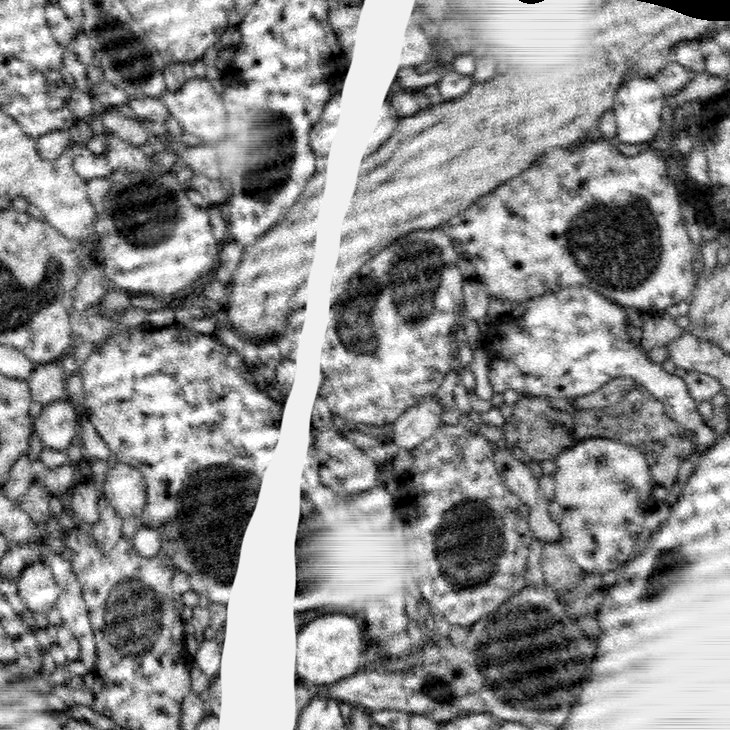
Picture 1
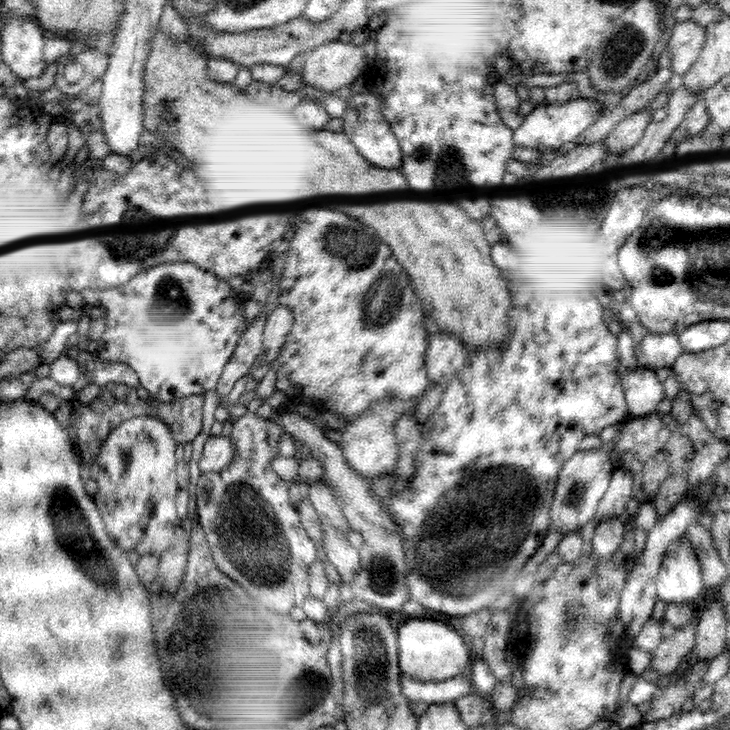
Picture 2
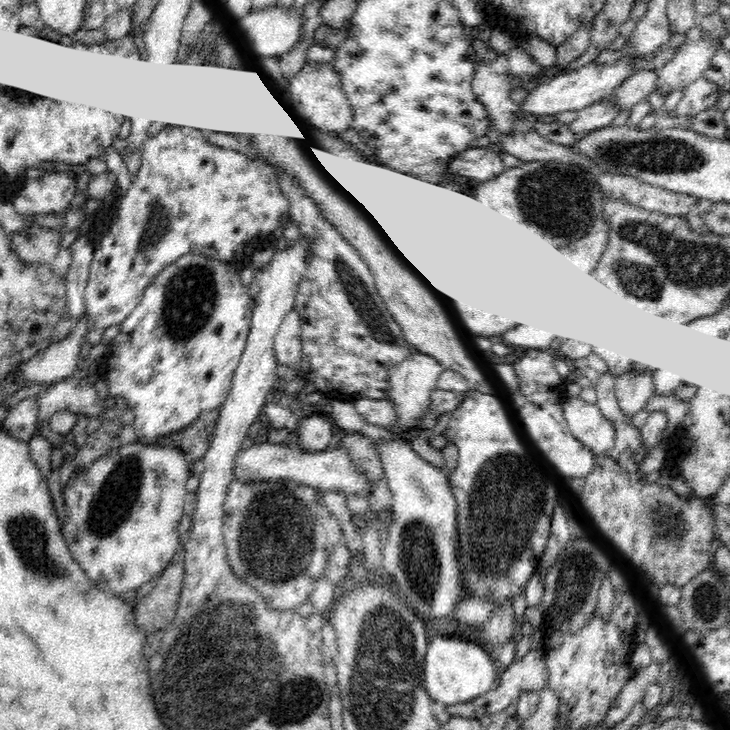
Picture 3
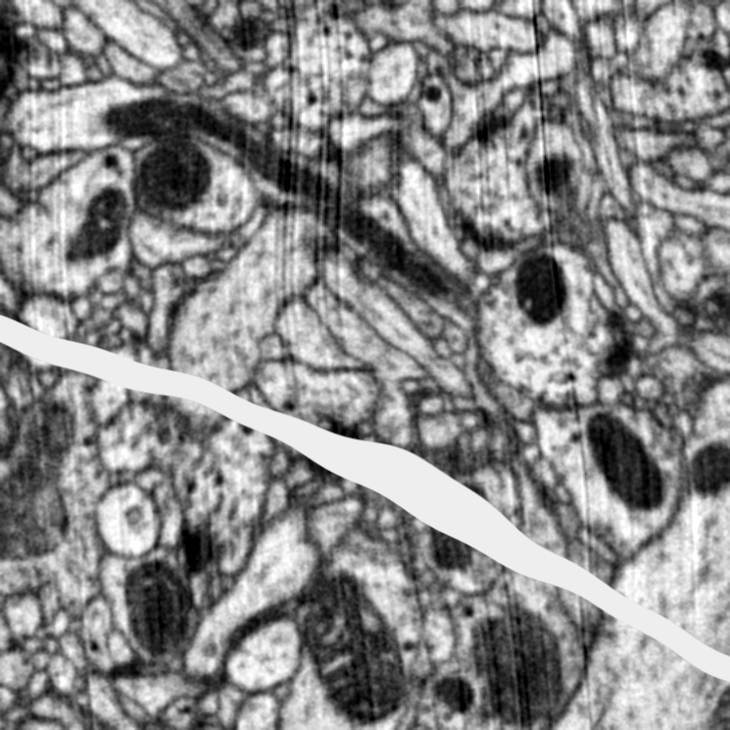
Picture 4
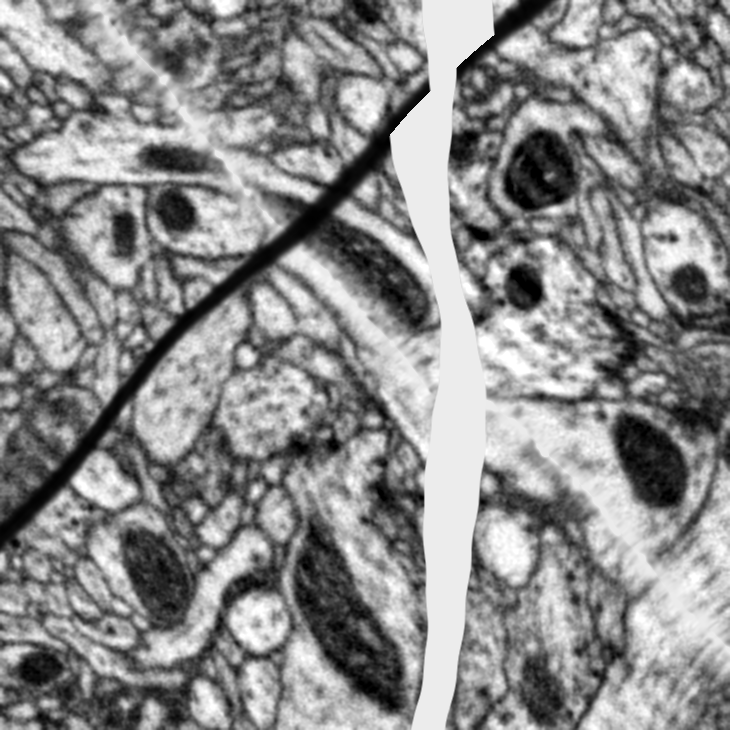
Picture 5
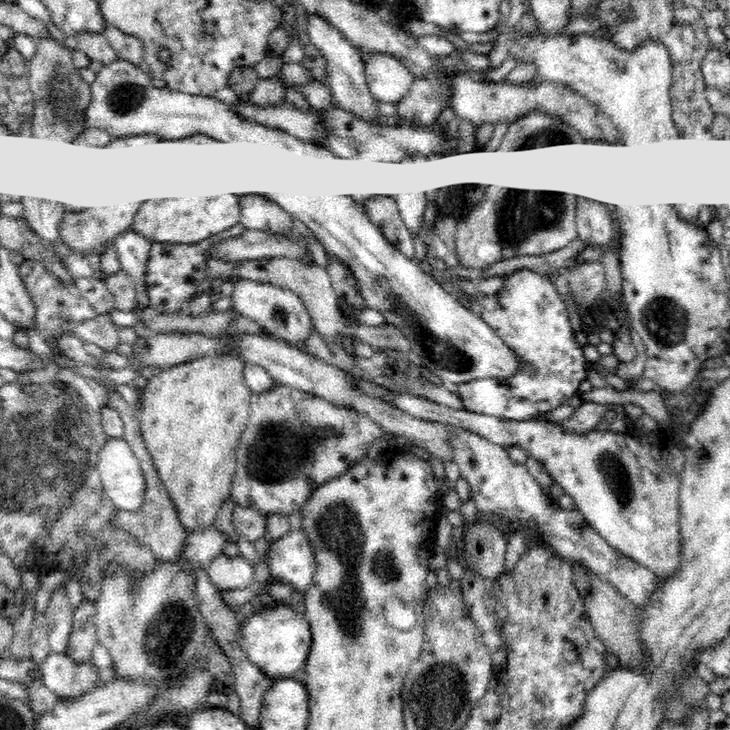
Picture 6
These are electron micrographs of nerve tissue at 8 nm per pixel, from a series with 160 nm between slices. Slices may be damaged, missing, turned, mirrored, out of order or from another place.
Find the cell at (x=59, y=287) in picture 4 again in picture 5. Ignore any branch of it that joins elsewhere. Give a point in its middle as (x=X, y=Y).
(x=110, y=236)

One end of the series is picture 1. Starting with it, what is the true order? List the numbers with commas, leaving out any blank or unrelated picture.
1, 2, 3, 4, 5, 6

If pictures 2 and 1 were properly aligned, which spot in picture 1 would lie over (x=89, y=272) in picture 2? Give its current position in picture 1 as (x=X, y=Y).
(x=660, y=290)

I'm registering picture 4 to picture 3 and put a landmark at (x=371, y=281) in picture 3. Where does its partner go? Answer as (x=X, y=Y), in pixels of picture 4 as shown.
(x=357, y=245)

